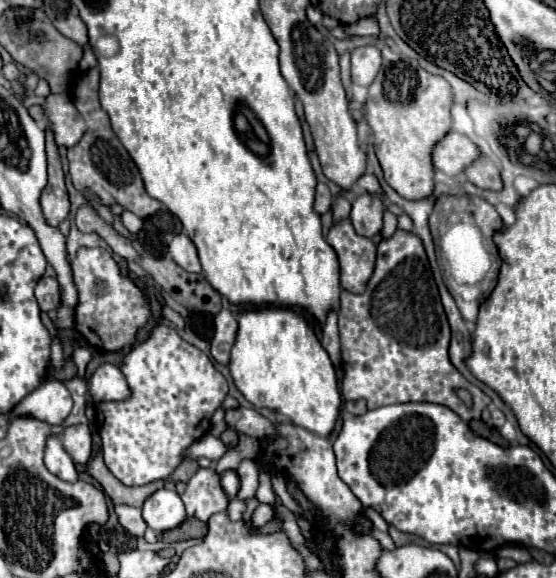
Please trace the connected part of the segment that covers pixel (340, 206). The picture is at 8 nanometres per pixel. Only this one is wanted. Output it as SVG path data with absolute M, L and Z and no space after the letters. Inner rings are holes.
M338 194L336 198L334 198L334 204L332 204L332 214L334 214L334 222L338 222L338 220L344 220L344 218L348 218L350 216L350 208L352 208L352 204L350 204L350 200L346 200L342 194Z

